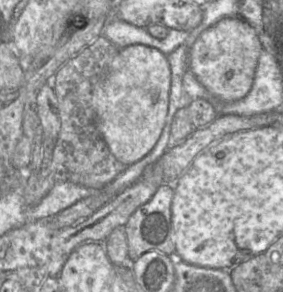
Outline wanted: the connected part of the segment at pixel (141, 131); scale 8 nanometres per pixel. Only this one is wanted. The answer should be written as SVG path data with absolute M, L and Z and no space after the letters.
M146 45L120 49L107 71L95 82L92 106L97 126L110 152L130 166L145 157L156 145L165 125L171 69L167 56Z

